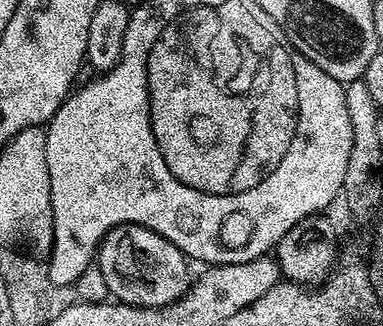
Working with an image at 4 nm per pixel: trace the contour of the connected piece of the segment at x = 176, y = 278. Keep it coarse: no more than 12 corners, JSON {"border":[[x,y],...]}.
{"border":[[136,223],[113,228],[97,265],[108,292],[167,307],[193,282],[183,251]]}

